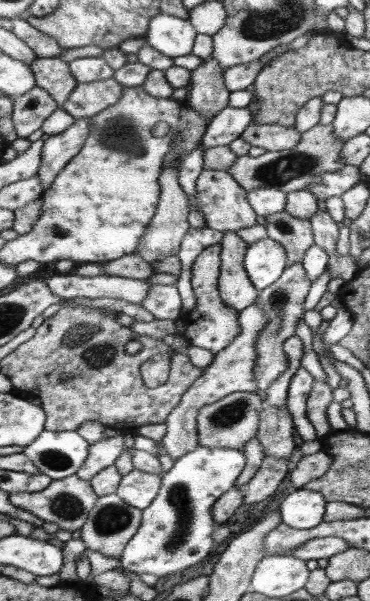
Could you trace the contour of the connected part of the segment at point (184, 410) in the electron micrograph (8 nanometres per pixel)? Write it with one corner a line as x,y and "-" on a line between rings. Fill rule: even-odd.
258,299
253,305
238,313
240,325
239,335
225,349
214,354
213,361
203,370
203,373
193,382
181,396
178,406
173,409
165,420
166,431
161,441
165,451
173,461
194,451
199,447
196,417
205,404
212,404
235,392
255,392
258,387
254,376
257,361
256,337
267,323
267,318
258,305

